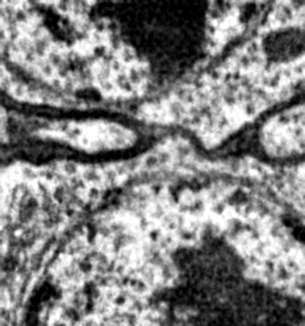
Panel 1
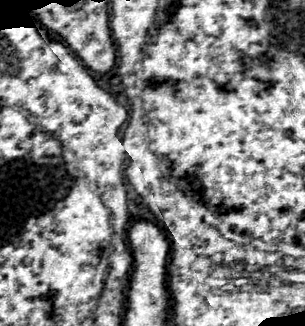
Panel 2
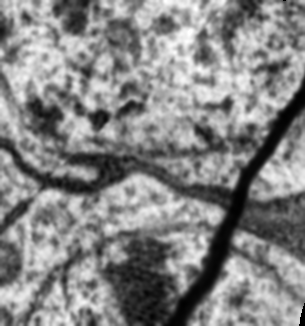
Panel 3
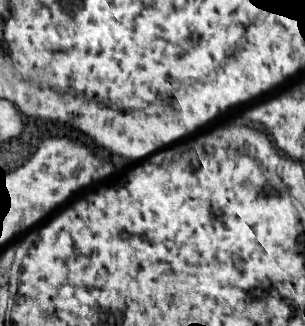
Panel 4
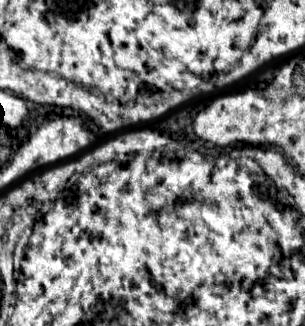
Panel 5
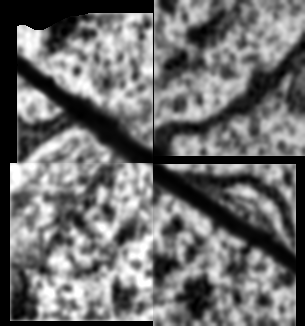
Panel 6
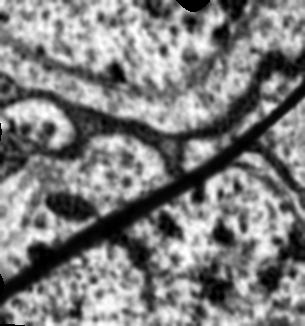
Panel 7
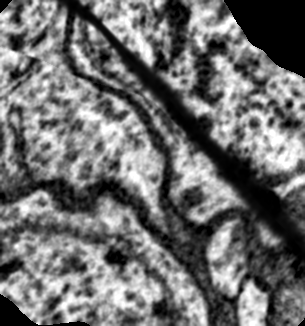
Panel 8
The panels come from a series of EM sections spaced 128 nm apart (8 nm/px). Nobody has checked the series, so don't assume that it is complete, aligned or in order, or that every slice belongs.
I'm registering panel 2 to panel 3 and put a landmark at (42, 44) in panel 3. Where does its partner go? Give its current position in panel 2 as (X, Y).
(229, 2)

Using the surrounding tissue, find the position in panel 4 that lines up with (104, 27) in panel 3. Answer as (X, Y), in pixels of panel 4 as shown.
(226, 298)

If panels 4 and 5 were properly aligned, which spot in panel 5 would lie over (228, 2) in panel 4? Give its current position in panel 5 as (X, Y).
(235, 15)

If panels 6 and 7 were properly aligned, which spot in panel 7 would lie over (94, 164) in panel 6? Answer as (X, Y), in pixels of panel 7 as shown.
(80, 211)

